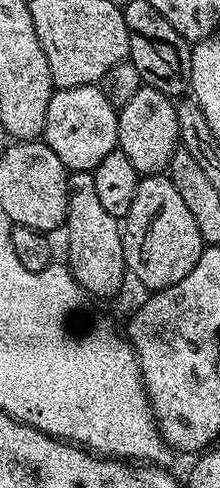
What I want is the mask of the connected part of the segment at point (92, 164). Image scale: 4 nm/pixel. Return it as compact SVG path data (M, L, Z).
M97 84L55 89L48 103L44 140L68 171L91 172L118 149L118 110L104 99L104 91Z

